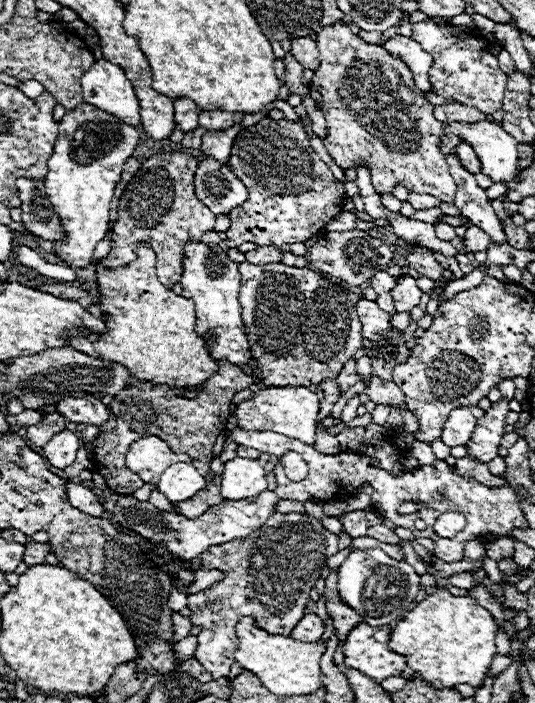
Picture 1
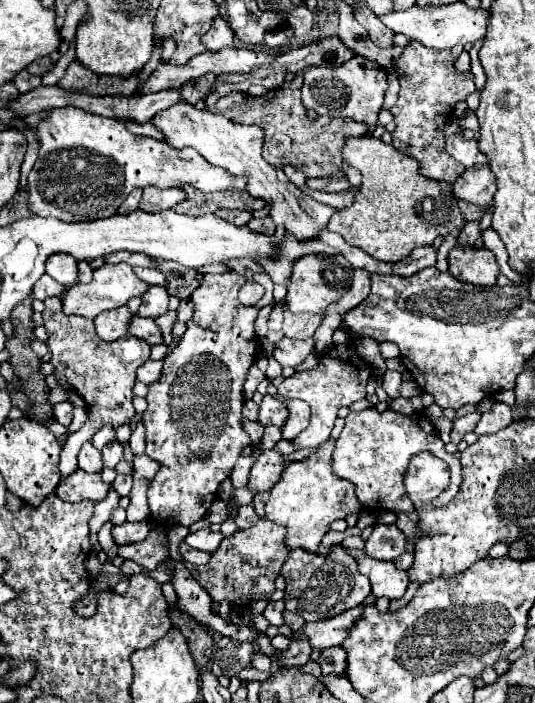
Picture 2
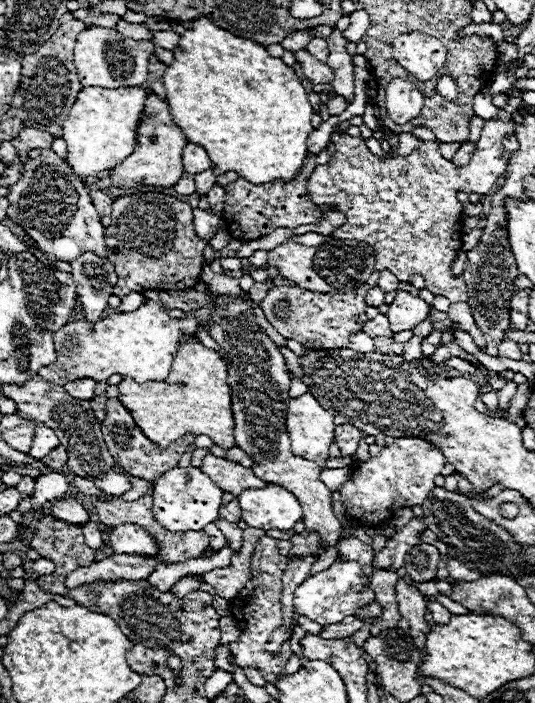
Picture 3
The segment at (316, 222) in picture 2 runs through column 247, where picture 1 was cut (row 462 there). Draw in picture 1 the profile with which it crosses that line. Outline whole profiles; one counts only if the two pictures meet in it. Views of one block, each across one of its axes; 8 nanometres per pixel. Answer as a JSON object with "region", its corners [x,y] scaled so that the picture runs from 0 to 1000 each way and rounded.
{"region":[[[292,620],[247,629],[236,643],[236,663],[254,671],[273,688],[292,688],[292,683],[299,683],[299,671],[307,671],[314,660],[329,657],[359,657],[359,651],[348,646],[321,643],[310,629]]]}

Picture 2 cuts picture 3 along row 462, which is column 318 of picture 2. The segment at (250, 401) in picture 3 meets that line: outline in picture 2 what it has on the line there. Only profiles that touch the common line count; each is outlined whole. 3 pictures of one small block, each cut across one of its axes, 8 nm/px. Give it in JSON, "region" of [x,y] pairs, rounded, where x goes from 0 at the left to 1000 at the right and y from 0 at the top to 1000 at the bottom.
{"region":[[[591,361],[564,364],[561,370],[550,373],[550,384],[546,384],[546,395],[542,395],[538,418],[535,418],[535,432],[550,447],[579,444],[579,447],[602,450],[613,432],[628,430],[654,413],[658,393],[662,393],[662,381],[658,376],[650,376],[650,370],[643,370],[643,364],[617,364],[617,367],[602,367]]]}

